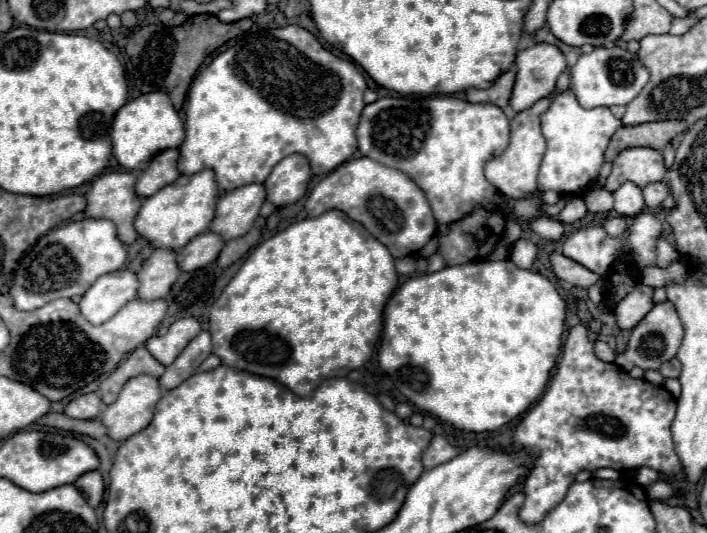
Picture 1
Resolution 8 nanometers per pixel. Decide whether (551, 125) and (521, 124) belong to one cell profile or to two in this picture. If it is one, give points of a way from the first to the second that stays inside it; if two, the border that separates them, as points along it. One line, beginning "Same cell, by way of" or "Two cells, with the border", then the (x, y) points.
Two cells, with the border (561, 196), (556, 192), (541, 192), (537, 184), (540, 165), (547, 149), (546, 138), (541, 130), (540, 117), (550, 108), (554, 97), (569, 88)

